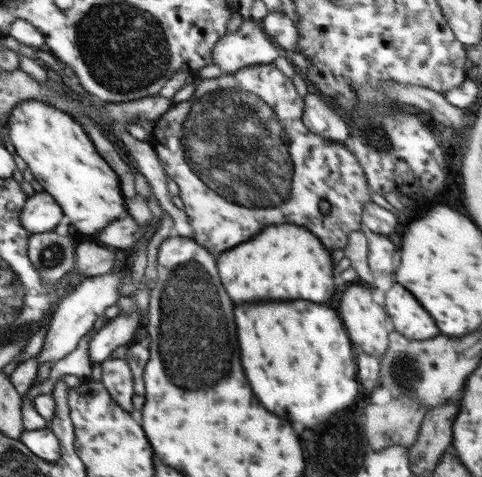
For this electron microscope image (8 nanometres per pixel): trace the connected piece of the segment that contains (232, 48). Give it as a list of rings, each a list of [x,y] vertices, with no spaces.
[[[243,21],[239,29],[222,38],[214,46],[212,54],[213,64],[219,66],[223,74],[233,74],[253,64],[273,64],[278,56],[280,56],[280,50],[270,40],[269,33],[266,33],[264,28],[260,28],[256,22],[250,21]]]

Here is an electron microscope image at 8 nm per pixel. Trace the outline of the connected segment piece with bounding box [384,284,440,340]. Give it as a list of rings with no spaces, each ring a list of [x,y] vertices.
[[[394,284],[392,288],[385,290],[386,310],[390,310],[390,320],[394,322],[394,328],[402,333],[405,337],[410,336],[412,340],[428,340],[440,334],[440,330],[436,328],[436,322],[432,320],[432,316],[418,304],[418,300],[400,284]]]

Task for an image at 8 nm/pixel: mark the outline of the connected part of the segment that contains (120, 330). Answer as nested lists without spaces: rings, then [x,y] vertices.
[[[140,310],[130,313],[120,313],[116,318],[106,323],[90,340],[89,353],[94,365],[105,361],[113,350],[128,344],[136,328],[140,325]]]

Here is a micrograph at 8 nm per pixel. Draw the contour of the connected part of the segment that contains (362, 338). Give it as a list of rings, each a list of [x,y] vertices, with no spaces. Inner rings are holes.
[[[350,283],[342,296],[340,312],[350,338],[354,344],[358,344],[359,350],[381,358],[389,348],[386,328],[388,316],[384,312],[384,306],[374,302],[372,292]]]

